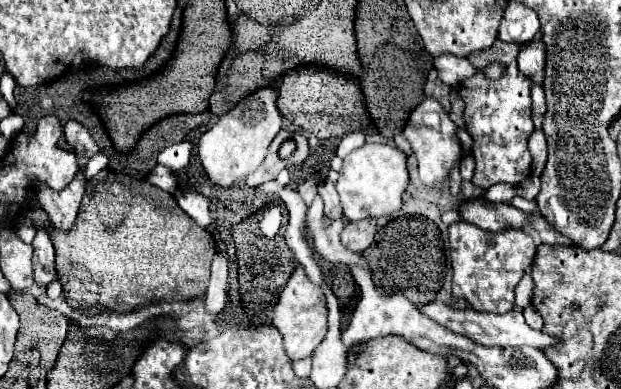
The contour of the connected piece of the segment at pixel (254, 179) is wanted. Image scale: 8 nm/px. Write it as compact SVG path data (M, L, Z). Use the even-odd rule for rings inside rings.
M280 131L278 135L274 137L274 141L272 141L270 147L268 147L268 153L266 153L264 163L262 163L254 173L250 173L250 175L246 177L246 185L248 185L248 187L260 185L260 183L264 183L264 181L272 181L272 179L280 173L280 169L287 167L287 160L278 157L278 147L280 147L286 139L290 139L292 135L296 135L296 133L292 133L292 131Z

